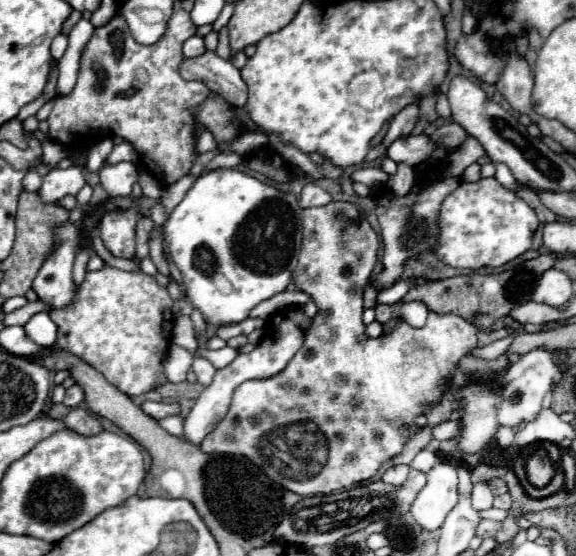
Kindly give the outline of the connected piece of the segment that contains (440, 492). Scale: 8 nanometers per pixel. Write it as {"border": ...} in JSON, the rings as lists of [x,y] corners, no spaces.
{"border":[[[441,461],[427,473],[427,485],[413,501],[411,515],[423,531],[437,531],[457,501],[457,467]]]}

